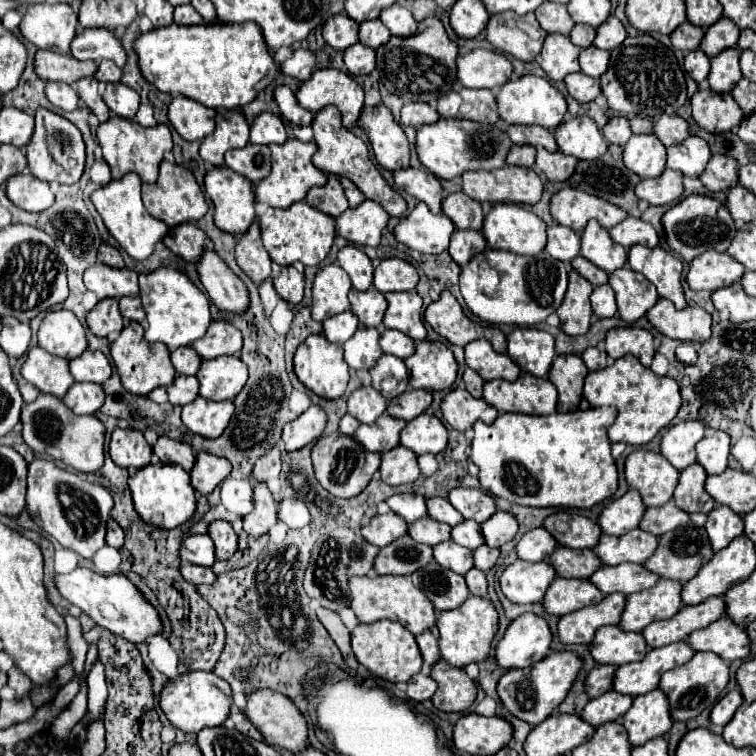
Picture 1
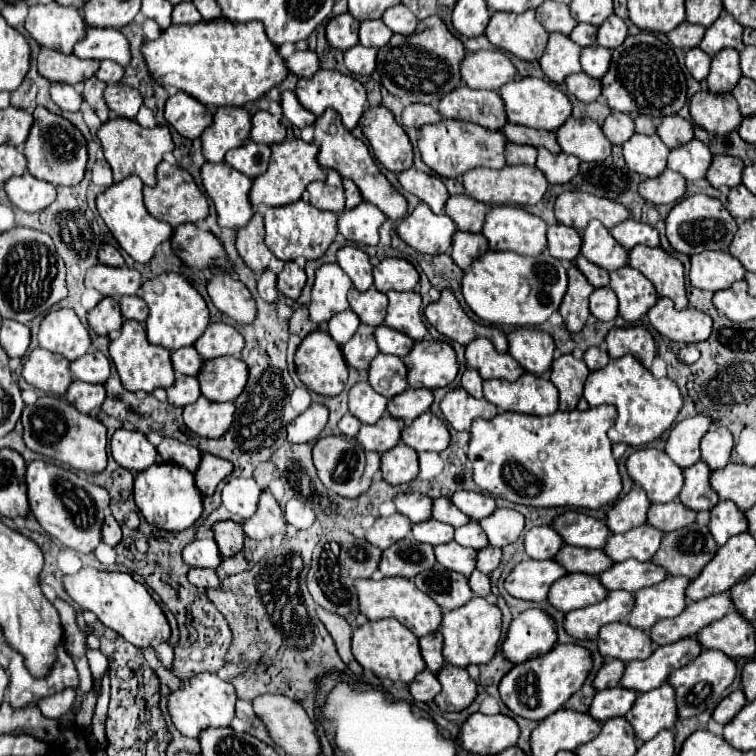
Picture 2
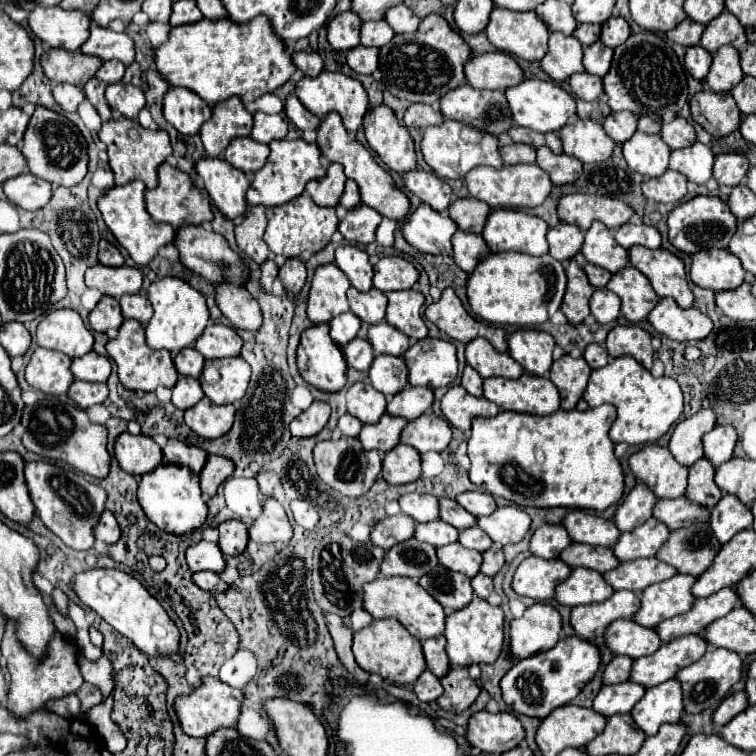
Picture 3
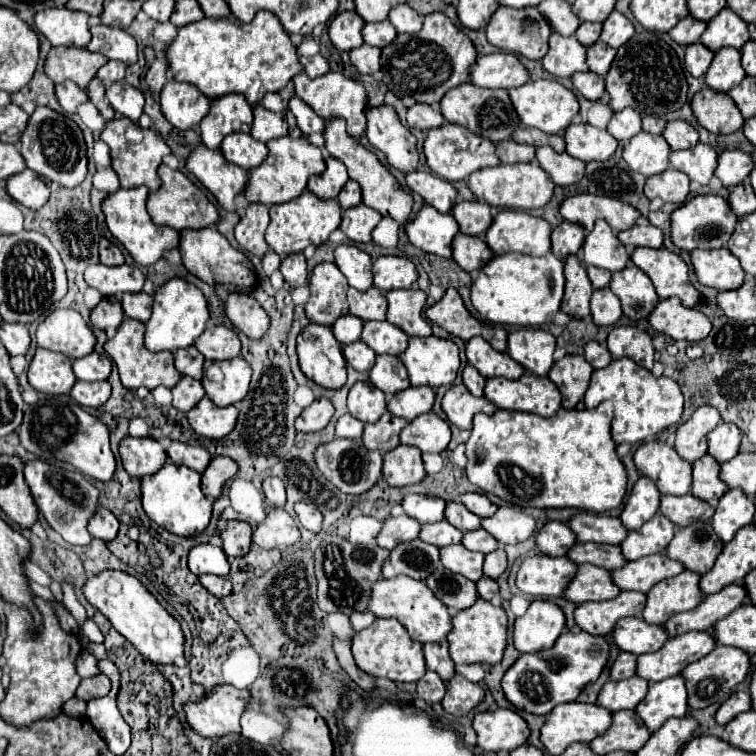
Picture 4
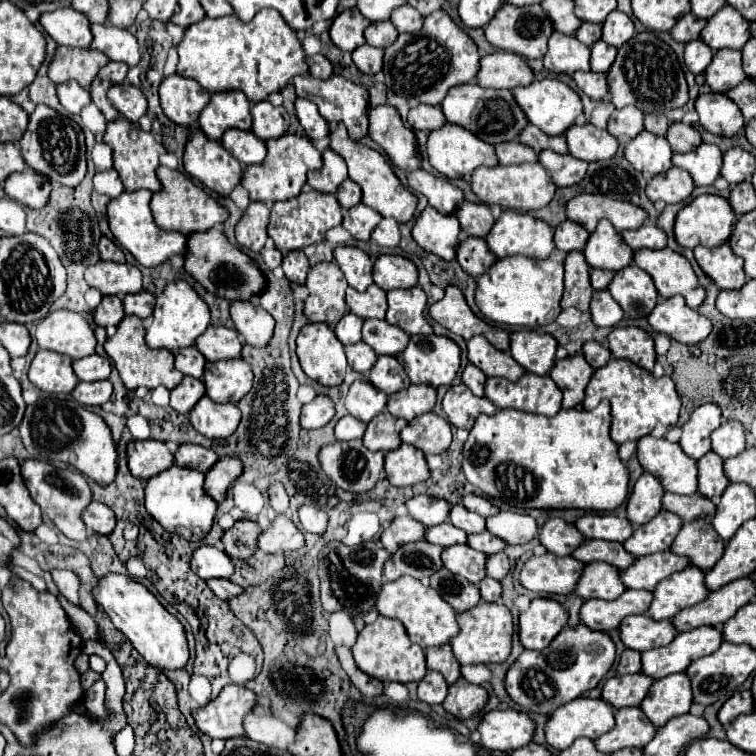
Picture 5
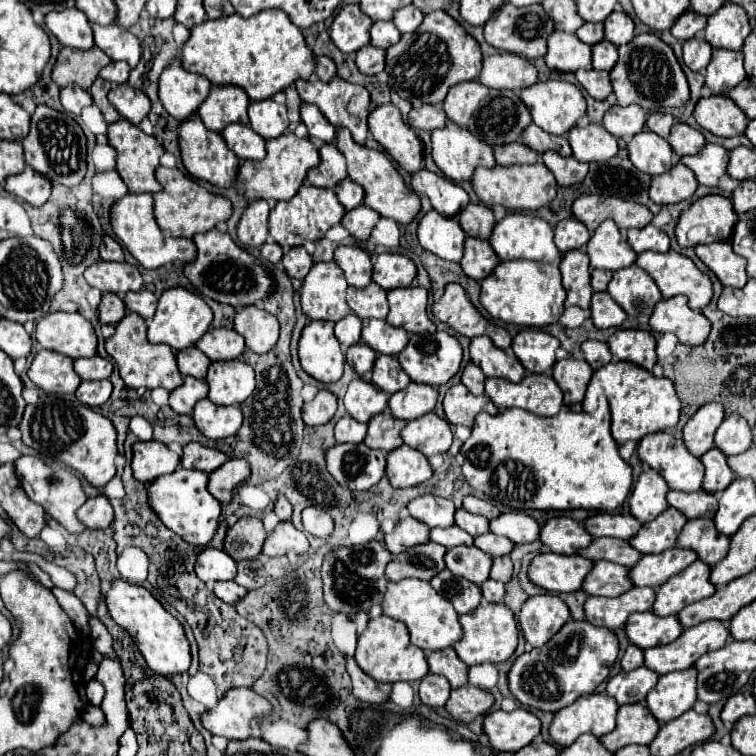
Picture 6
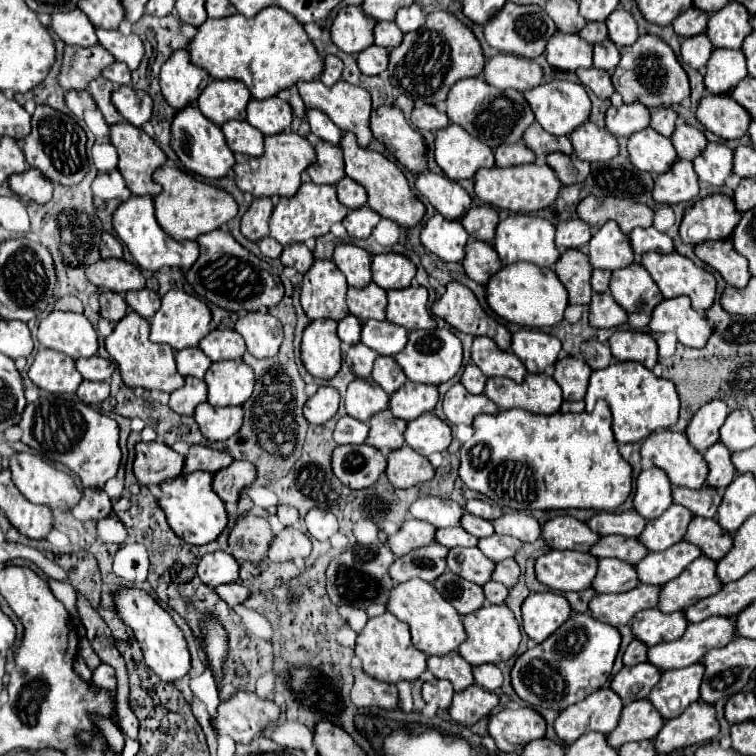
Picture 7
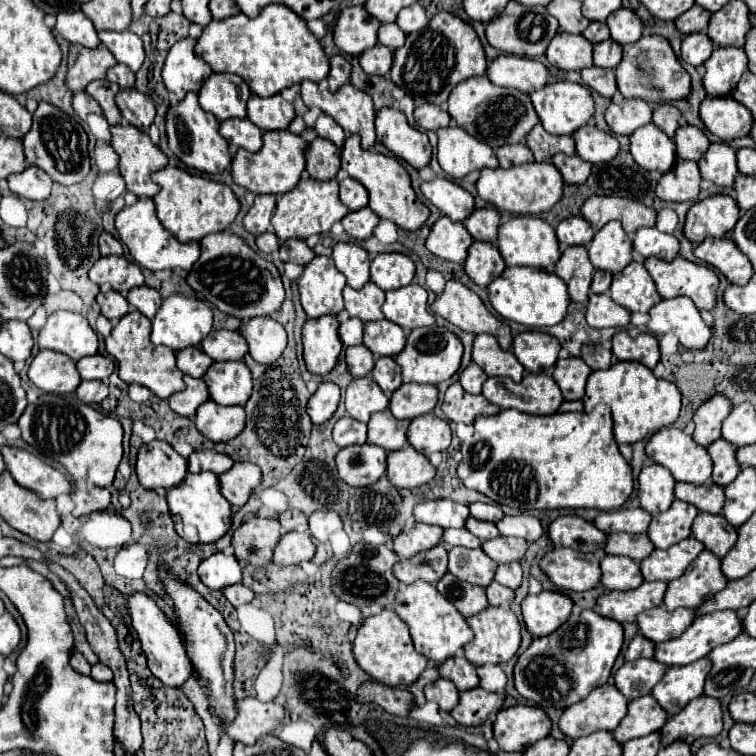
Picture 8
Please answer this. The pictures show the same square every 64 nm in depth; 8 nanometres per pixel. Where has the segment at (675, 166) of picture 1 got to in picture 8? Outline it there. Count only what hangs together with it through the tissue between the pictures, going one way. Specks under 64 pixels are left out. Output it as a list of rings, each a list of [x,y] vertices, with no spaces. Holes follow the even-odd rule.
[[[710,144],[706,154],[698,160],[698,168],[704,180],[714,182],[716,186],[732,186],[738,168],[736,168],[736,150],[728,144]]]

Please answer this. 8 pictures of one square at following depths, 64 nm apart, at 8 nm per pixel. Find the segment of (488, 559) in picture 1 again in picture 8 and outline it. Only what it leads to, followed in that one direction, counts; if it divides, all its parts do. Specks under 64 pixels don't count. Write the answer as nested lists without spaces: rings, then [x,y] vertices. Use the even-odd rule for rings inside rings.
[[[508,562],[508,564],[500,564],[498,570],[496,570],[496,576],[494,576],[496,582],[516,590],[520,586],[520,580],[522,580],[522,568],[518,562]]]

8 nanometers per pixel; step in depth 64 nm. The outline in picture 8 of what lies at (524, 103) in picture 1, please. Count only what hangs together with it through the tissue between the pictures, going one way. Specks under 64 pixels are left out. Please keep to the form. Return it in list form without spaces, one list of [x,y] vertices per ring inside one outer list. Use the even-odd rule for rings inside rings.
[[[558,80],[528,94],[532,106],[550,134],[574,134],[594,114],[594,100],[586,86]]]

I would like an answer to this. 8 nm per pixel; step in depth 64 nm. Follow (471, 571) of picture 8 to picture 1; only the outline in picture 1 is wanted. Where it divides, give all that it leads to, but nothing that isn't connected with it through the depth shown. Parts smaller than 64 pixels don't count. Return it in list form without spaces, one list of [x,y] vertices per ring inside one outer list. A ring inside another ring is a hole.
[[[452,540],[436,544],[436,546],[432,546],[432,550],[434,550],[434,560],[440,566],[444,566],[444,568],[456,572],[456,574],[464,574],[474,566],[472,550],[468,550],[464,546],[458,546]]]

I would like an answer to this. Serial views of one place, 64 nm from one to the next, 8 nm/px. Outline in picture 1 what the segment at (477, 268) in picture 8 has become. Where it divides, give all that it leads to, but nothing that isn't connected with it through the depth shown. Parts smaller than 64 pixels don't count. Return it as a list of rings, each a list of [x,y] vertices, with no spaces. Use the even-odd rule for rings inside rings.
[[[454,230],[452,232],[448,252],[458,266],[466,264],[470,258],[476,256],[476,252],[482,252],[482,250],[486,250],[486,240],[480,232],[476,230]]]

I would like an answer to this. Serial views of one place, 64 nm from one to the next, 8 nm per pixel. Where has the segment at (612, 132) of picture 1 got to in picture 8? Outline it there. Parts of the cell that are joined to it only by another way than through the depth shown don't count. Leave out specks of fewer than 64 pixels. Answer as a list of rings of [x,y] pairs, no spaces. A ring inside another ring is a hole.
[[[622,100],[620,104],[610,104],[606,110],[606,122],[614,134],[630,136],[650,120],[652,108],[644,100]]]

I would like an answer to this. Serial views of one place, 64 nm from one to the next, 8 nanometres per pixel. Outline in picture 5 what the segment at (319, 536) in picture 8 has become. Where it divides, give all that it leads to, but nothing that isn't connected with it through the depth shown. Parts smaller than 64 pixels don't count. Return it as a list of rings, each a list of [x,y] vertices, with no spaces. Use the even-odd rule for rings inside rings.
[[[300,506],[298,514],[300,514],[300,522],[304,530],[314,532],[314,534],[324,534],[326,524],[328,524],[328,516],[324,510],[314,508],[314,506]]]

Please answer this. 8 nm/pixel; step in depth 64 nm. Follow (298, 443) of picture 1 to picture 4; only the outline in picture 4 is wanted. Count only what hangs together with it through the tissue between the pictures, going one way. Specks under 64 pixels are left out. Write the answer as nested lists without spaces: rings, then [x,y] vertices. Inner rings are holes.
[[[318,398],[308,408],[304,408],[304,412],[296,418],[294,428],[296,432],[318,432],[330,422],[332,414],[334,406],[326,398]]]

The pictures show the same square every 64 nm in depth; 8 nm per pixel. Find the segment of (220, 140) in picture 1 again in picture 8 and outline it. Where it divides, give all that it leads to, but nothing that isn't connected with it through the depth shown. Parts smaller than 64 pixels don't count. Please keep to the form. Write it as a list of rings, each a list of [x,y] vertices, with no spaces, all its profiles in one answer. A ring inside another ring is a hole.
[[[212,74],[198,92],[198,102],[204,112],[214,114],[220,122],[228,118],[246,118],[246,100],[250,88],[240,76]]]

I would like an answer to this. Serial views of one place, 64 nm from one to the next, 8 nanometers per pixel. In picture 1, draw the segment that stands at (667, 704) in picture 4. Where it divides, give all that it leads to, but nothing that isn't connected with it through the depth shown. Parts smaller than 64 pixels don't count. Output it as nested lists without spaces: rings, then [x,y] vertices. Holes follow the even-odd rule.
[[[652,690],[646,696],[638,696],[632,708],[622,716],[622,726],[628,732],[628,742],[632,746],[642,746],[652,738],[668,734],[672,720],[662,692]]]

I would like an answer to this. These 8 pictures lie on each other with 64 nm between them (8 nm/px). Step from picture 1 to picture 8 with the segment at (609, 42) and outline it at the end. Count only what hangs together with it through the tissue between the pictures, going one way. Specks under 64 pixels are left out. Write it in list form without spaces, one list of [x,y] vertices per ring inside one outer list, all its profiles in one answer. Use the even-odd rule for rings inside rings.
[[[628,8],[614,10],[608,16],[606,24],[610,28],[612,40],[618,42],[620,46],[632,44],[632,42],[636,42],[642,36],[642,22],[640,22],[640,18],[634,12],[630,12]]]

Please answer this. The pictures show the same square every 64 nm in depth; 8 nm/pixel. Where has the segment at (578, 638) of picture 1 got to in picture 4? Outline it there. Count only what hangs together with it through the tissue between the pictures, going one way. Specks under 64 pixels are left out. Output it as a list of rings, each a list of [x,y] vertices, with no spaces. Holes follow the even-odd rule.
[[[620,592],[616,598],[606,602],[580,604],[574,610],[574,620],[584,632],[592,636],[606,636],[620,618],[638,616],[644,604],[646,596],[642,592]]]

